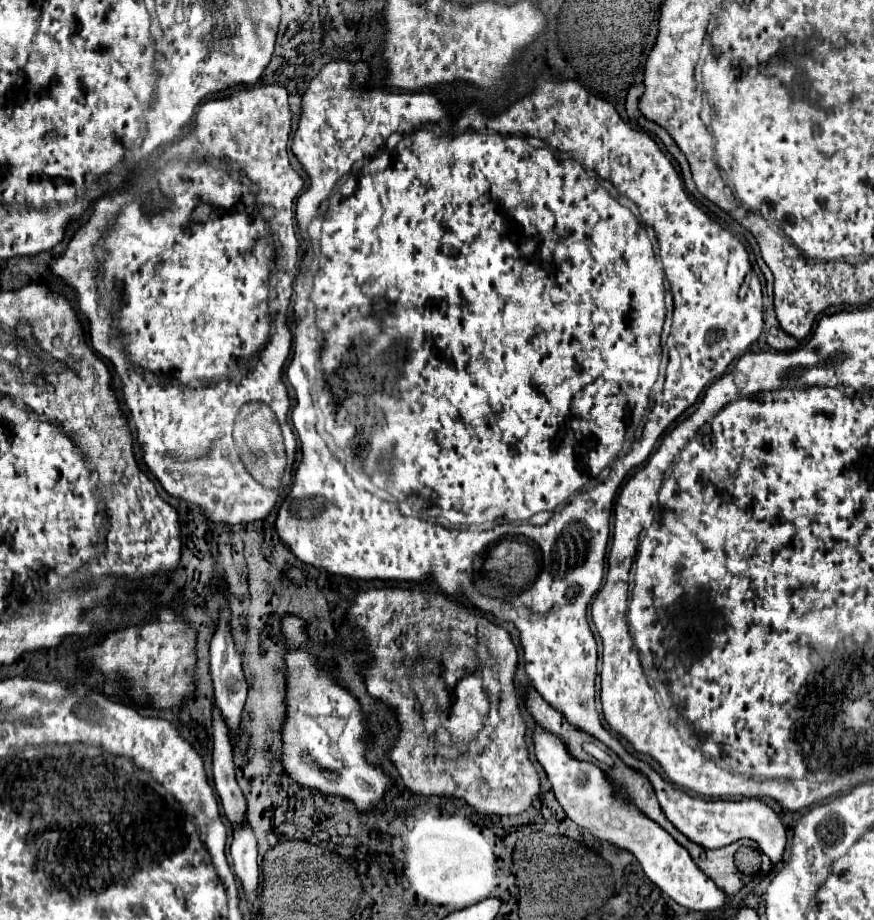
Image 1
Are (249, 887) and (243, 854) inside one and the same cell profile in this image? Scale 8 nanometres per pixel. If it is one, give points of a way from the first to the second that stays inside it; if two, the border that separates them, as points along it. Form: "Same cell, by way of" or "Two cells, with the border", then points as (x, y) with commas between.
Same cell, by way of (249, 871)

